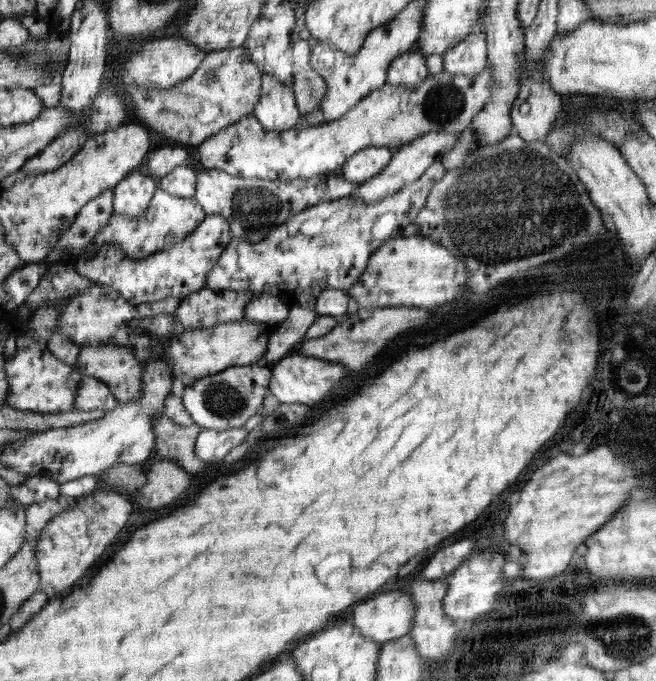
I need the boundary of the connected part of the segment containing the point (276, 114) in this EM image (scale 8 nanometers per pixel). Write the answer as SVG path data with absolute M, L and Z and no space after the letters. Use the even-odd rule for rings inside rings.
M269 75L262 77L262 95L255 106L255 117L270 131L288 131L297 128L302 118L295 99L295 91Z

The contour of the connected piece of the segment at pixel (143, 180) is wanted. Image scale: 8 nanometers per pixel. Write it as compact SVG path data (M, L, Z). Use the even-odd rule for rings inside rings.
M143 171L124 178L115 186L114 214L140 218L151 207L151 199L158 188L157 179L144 174Z

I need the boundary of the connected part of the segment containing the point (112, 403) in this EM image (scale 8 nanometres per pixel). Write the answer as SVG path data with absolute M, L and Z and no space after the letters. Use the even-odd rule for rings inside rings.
M83 375L75 410L106 412L112 410L117 404L118 400L107 383L93 376Z

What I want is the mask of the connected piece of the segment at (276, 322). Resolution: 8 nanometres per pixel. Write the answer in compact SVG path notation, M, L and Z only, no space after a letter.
M256 293L256 297L252 297L251 304L247 306L245 318L280 327L288 315L288 304L278 295Z

